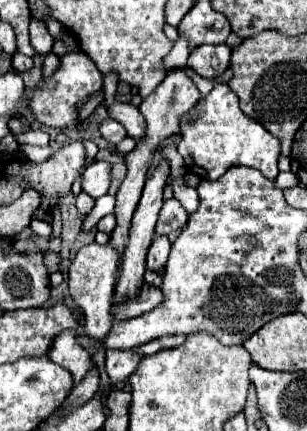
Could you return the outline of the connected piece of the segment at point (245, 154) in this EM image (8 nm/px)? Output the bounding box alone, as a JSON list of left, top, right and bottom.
[177,82,281,180]

